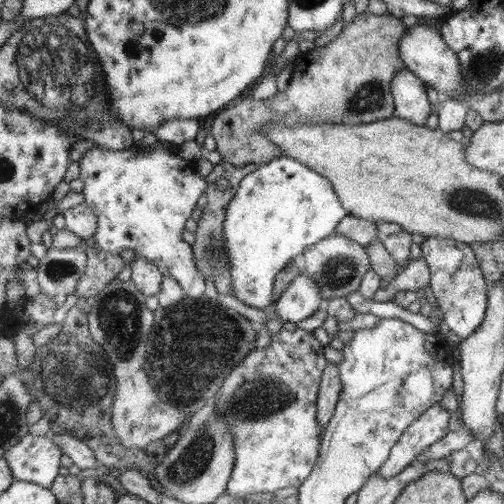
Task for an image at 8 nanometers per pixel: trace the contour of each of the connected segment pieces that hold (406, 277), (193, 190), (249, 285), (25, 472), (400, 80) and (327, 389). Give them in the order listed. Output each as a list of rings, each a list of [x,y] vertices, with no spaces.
[[[412,259],[386,288],[378,288],[374,293],[372,300],[375,302],[385,302],[394,299],[398,291],[417,292],[420,288],[426,288],[430,282],[431,270],[427,262],[420,259]]]
[[[160,142],[150,146],[152,149],[145,153],[139,150],[110,150],[94,145],[79,161],[80,178],[84,180],[82,194],[84,204],[92,210],[97,218],[97,229],[94,235],[95,245],[100,250],[111,252],[113,255],[136,255],[151,260],[163,275],[174,278],[183,288],[185,294],[192,298],[200,298],[206,290],[206,280],[199,274],[192,254],[192,247],[182,239],[184,223],[196,208],[200,195],[205,192],[207,182],[196,171],[196,163],[182,159],[175,150],[160,146]]]
[[[282,156],[267,162],[266,164],[259,165],[254,167],[253,171],[250,174],[247,174],[240,181],[238,190],[235,192],[235,195],[231,198],[229,205],[227,206],[224,219],[224,234],[226,241],[226,252],[227,259],[229,262],[229,275],[232,279],[233,284],[233,294],[240,302],[252,306],[252,308],[259,308],[264,310],[266,307],[272,307],[274,300],[273,295],[273,286],[274,286],[274,277],[285,268],[286,265],[292,259],[300,258],[300,255],[304,252],[305,248],[316,244],[319,240],[328,238],[330,235],[334,234],[337,229],[338,223],[348,215],[348,211],[342,206],[340,199],[336,196],[335,190],[333,189],[332,183],[324,178],[322,175],[319,175],[315,170],[308,168],[305,164],[294,160],[288,156]]]
[[[49,432],[43,436],[31,435],[28,433],[18,444],[6,449],[3,456],[8,464],[12,477],[15,480],[30,482],[50,488],[54,480],[59,476],[60,457],[63,455],[59,444],[53,441],[53,433]]]
[[[408,69],[394,73],[391,91],[395,111],[400,118],[417,126],[426,124],[431,114],[426,87],[425,82]]]
[[[328,363],[322,374],[316,404],[317,424],[319,424],[321,428],[325,429],[329,420],[332,418],[332,415],[334,415],[340,390],[342,390],[342,384],[340,381],[340,371],[338,371],[338,365]]]

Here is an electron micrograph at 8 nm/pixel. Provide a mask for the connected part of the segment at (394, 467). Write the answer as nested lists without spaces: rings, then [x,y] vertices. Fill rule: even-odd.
[[[432,404],[426,412],[420,415],[416,420],[410,423],[410,426],[401,434],[401,437],[396,441],[396,444],[391,448],[389,458],[386,463],[378,470],[378,476],[380,478],[394,478],[394,476],[400,474],[404,468],[410,466],[410,464],[418,461],[418,455],[424,452],[425,448],[432,446],[438,442],[450,428],[450,414],[446,409],[442,408],[440,404]]]

